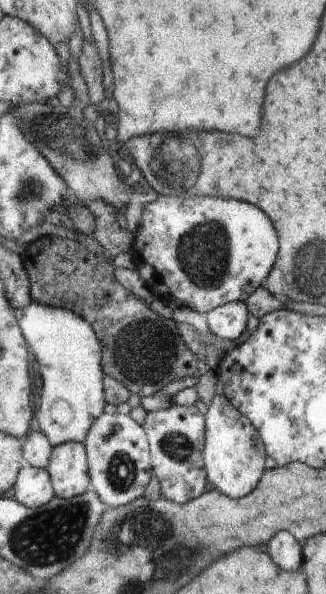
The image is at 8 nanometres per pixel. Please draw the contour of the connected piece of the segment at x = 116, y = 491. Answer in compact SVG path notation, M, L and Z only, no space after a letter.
M117 412L103 414L90 427L84 444L91 467L92 489L102 503L109 507L121 507L143 495L147 483L154 477L149 463L149 443L143 426L129 415Z

